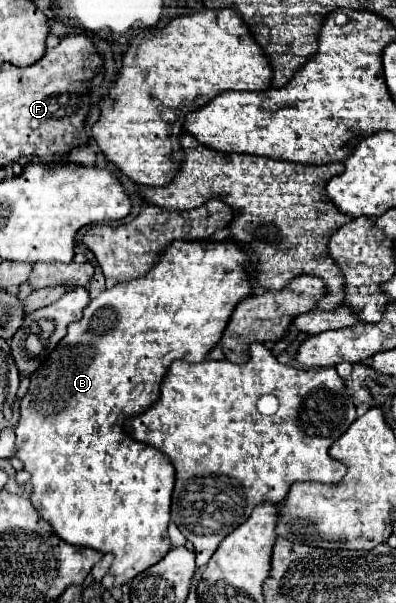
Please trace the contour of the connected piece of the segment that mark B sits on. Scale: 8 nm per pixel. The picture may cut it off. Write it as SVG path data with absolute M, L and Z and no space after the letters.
M174 241L174 243L170 243L146 275L132 279L128 283L116 283L114 287L104 289L96 299L90 301L90 305L84 309L84 317L78 323L68 325L66 337L56 345L54 353L48 355L48 359L42 363L42 369L38 369L38 373L30 375L28 393L20 399L20 419L16 425L16 457L22 461L24 471L28 471L32 475L30 477L30 485L32 485L30 501L32 501L34 509L52 525L54 533L58 537L62 537L62 541L76 545L76 547L90 547L90 549L96 549L104 555L112 553L114 561L112 561L108 573L114 577L116 587L126 585L128 581L132 581L132 577L136 577L144 569L158 563L172 547L166 527L170 523L170 497L172 497L172 487L174 487L174 467L170 465L170 459L166 455L162 455L158 449L154 449L150 445L142 445L142 443L128 437L122 431L122 423L128 415L142 413L142 409L148 409L158 399L160 383L162 383L172 361L176 361L176 359L182 359L186 363L204 361L206 353L220 341L222 331L230 319L230 313L234 311L234 307L238 305L240 299L244 299L252 293L252 287L250 287L248 275L246 275L246 267L244 267L246 259L248 259L246 253L242 253L232 243L200 243L200 241Z

